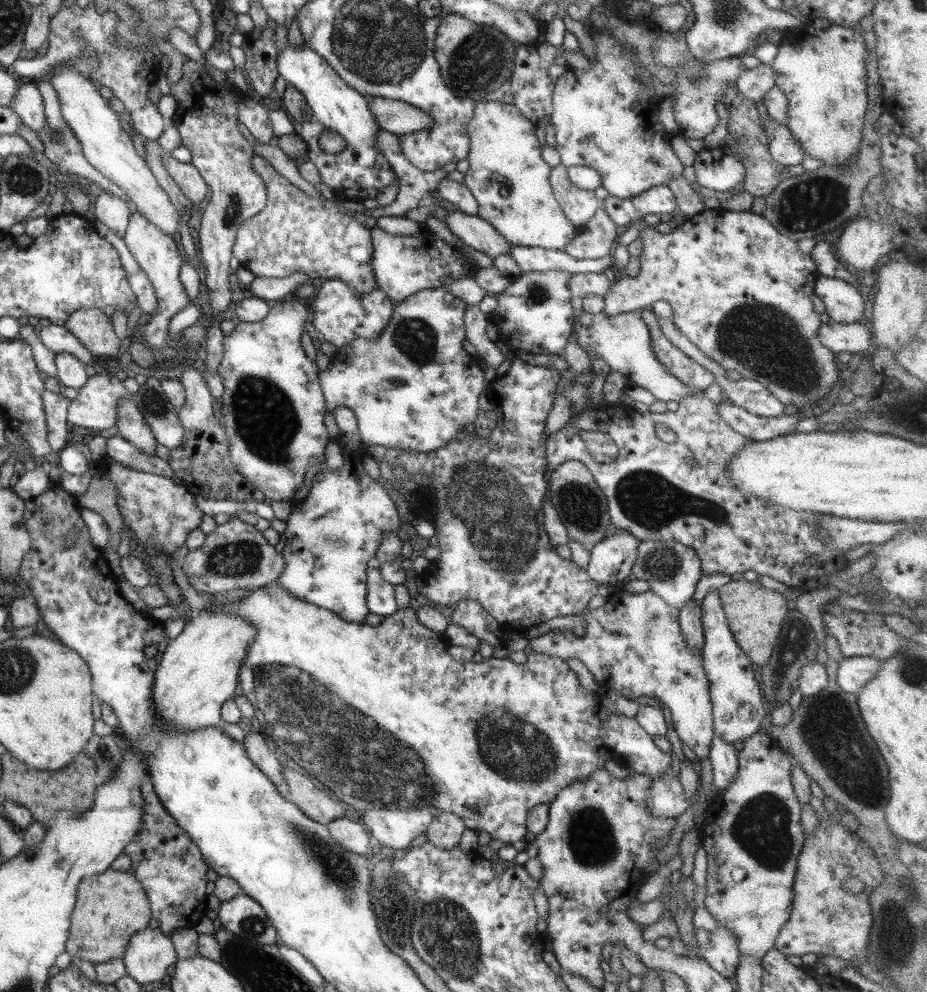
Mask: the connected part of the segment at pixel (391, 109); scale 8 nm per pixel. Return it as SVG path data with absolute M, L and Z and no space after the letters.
M366 96L366 99L379 129L391 134L408 135L412 132L431 130L435 124L431 116L406 102L376 96Z

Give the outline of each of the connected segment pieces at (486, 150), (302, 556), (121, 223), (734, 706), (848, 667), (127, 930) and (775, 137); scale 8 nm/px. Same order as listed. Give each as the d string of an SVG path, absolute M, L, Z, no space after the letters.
M484 100L477 102L471 122L465 126L470 147L469 170L463 184L479 204L477 215L489 222L511 246L564 251L565 247L572 243L574 236L579 234L580 229L566 218L554 196L551 188L552 169L542 159L543 146L536 136L535 129L535 124L512 104Z
M344 405L336 407L333 414L339 428L339 434L334 441L342 449L344 466L336 470L327 467L318 468L310 476L300 497L302 500L296 502L296 509L291 510L286 521L287 528L282 533L286 538L281 552L284 557L284 568L276 583L293 597L328 610L345 622L364 623L367 615L370 614L367 605L368 561L376 556L380 541L386 533L398 532L401 518L396 502L392 501L378 481L368 476L362 466L365 452L358 448L362 436L356 415Z
M101 190L101 193L96 198L94 212L96 212L94 214L95 221L102 222L118 238L124 239L131 216L128 203L114 196L114 194L110 194L110 192Z
M717 589L711 590L701 603L704 647L701 649L703 668L710 683L712 701L713 732L716 737L733 744L736 740L751 738L762 725L767 714L760 686L754 678L753 663L738 647L736 639L729 630Z
M853 657L840 660L837 671L838 686L844 692L857 695L868 681L881 668L881 662L876 658Z
M111 869L92 878L84 876L78 886L78 902L72 912L72 926L70 926L70 936L66 942L66 948L68 948L66 952L70 956L78 956L94 964L123 958L126 946L130 942L130 936L146 929L151 918L152 911L146 891L134 876Z
M770 116L768 125L763 128L768 136L768 149L772 158L784 167L802 165L807 155L786 125L776 123Z

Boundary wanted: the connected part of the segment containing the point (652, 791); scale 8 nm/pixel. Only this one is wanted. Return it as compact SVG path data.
M668 768L668 770L662 774L662 777L652 781L652 787L648 789L646 806L648 806L648 812L650 812L654 818L677 818L691 806L686 798L684 788L680 780L678 780L678 776L674 776L672 771L672 768Z

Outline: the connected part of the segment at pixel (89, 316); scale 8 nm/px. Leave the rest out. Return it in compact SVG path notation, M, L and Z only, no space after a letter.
M96 307L75 310L64 326L94 356L116 355L127 344L114 331L111 316Z

